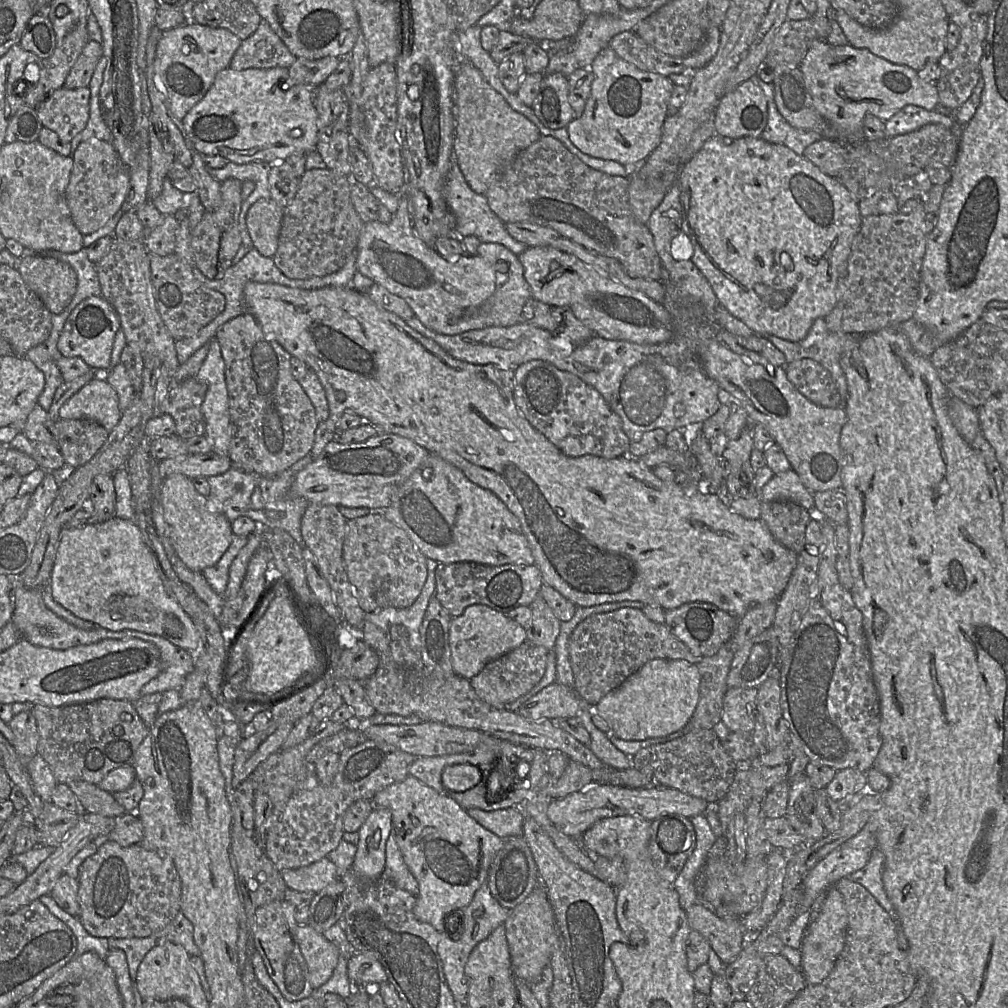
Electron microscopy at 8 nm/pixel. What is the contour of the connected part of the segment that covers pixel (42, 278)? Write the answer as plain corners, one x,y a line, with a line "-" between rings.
21,256
17,270
25,284
52,314
60,314
77,288
77,274
66,262
49,256

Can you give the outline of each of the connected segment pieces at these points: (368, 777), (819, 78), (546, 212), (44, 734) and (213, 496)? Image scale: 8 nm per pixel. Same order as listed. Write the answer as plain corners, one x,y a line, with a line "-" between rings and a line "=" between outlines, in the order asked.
366,739
359,745
344,750
339,755
338,769
330,785
319,781
296,791
284,805
276,805
268,820
268,830
264,846
265,855
278,871
296,869
312,864
334,850
343,836
343,816
347,808
359,799
370,800
374,795
389,785
404,780
409,775
409,768
416,756
382,741
=
821,39
813,40
799,69
803,73
816,110
841,133
839,141
845,145
866,140
863,122
868,114
888,121
907,105
933,111
939,104
936,84
922,81
916,70
894,64
867,49
855,48
849,44
832,46
=
541,136
522,150
513,163
494,179
485,195
490,209
504,223
529,222
553,229
586,249
618,260
632,278
652,279
665,283
667,272
662,266
647,225
641,223
632,212
628,187
628,177
612,176
595,170
584,164
556,138
=
98,699
60,707
35,704
30,710
39,733
38,754
47,762
58,783
85,781
98,785
113,769
133,766
136,751
150,732
135,710
134,702
127,700
=
311,455
298,460
290,468
273,477
264,477
250,471
242,465
232,463
224,474
207,477
210,487
208,502
210,508
222,513
230,523
238,517
249,517
260,528
279,528
288,532
301,546
304,541
301,534
301,520
309,502
292,494
292,485
296,475
314,461

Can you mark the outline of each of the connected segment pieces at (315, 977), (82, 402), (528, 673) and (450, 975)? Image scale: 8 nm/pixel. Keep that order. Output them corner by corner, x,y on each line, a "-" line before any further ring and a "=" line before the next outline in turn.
307,924
297,925
294,937
308,967
311,986
317,989
332,976
339,949
=
96,377
61,406
59,418
92,420
111,432
121,418
117,393
106,379
=
528,640
514,650
488,662
473,678
470,684
478,697
497,709
505,706
529,692
544,676
548,650
=
488,880
475,892
470,904
464,907
460,912
455,912
449,915
448,918
459,921
459,934
451,935
447,931
439,934
438,954
442,962
443,972
449,986
449,989
454,997
455,1002
464,1004
468,993
468,981
465,975
465,966
468,961
471,951
481,941
485,940
498,926
503,925
511,910
502,907
497,900
492,896

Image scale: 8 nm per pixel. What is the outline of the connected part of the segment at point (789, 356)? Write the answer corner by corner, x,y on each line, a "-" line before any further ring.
817,318
812,324
806,337
797,342
784,340
770,334
759,335
764,336
784,354
787,364
803,358
810,358
816,362
819,362
824,368
826,368
831,373
833,380
836,383
841,399
841,407
844,408
848,397
848,388
845,373
840,365
840,358
845,352
855,348
859,344
863,334
845,334
832,332
827,328
824,318

